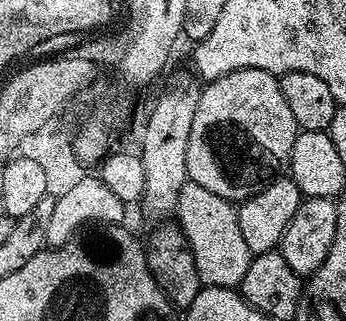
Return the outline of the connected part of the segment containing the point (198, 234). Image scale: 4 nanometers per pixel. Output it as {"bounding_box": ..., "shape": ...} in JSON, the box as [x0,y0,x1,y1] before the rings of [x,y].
{"bounding_box":[174,181,254,288],"shape":[[[187,181],[178,194],[174,215],[190,246],[200,283],[213,288],[238,287],[254,256],[241,235],[238,209],[230,201],[210,193],[205,187]]]}

